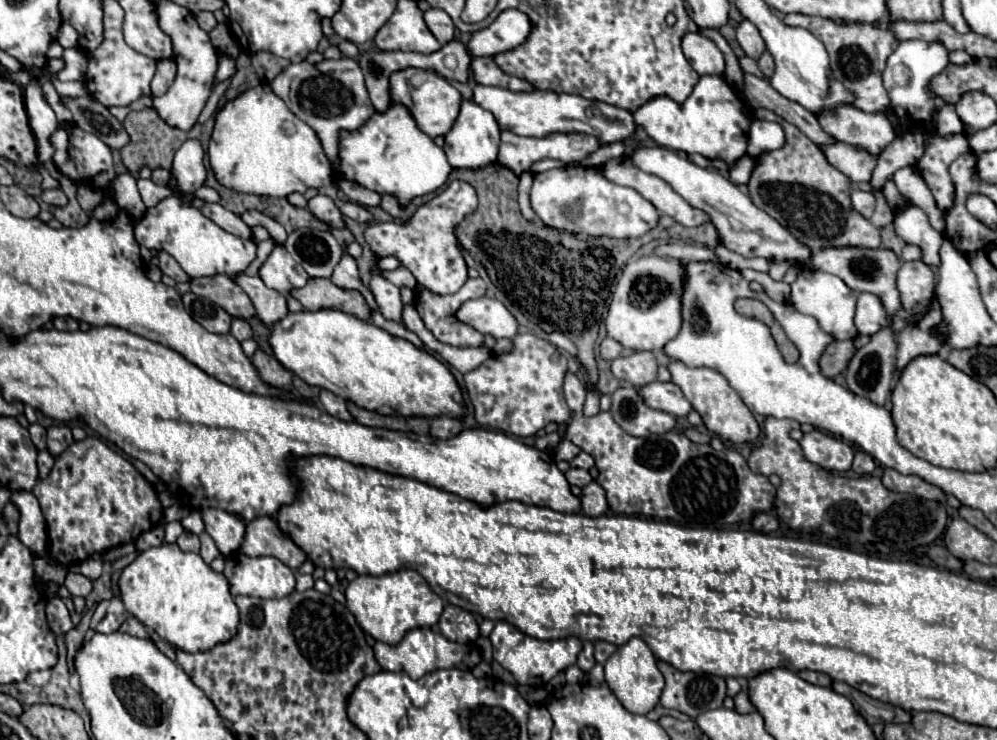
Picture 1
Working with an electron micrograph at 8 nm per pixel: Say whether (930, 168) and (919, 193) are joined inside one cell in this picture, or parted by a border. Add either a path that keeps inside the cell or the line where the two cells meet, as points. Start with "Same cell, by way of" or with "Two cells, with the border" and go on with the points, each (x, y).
Two cells, with the border (916, 167), (921, 173), (923, 180), (927, 183), (927, 186), (931, 189), (936, 207), (944, 213)

